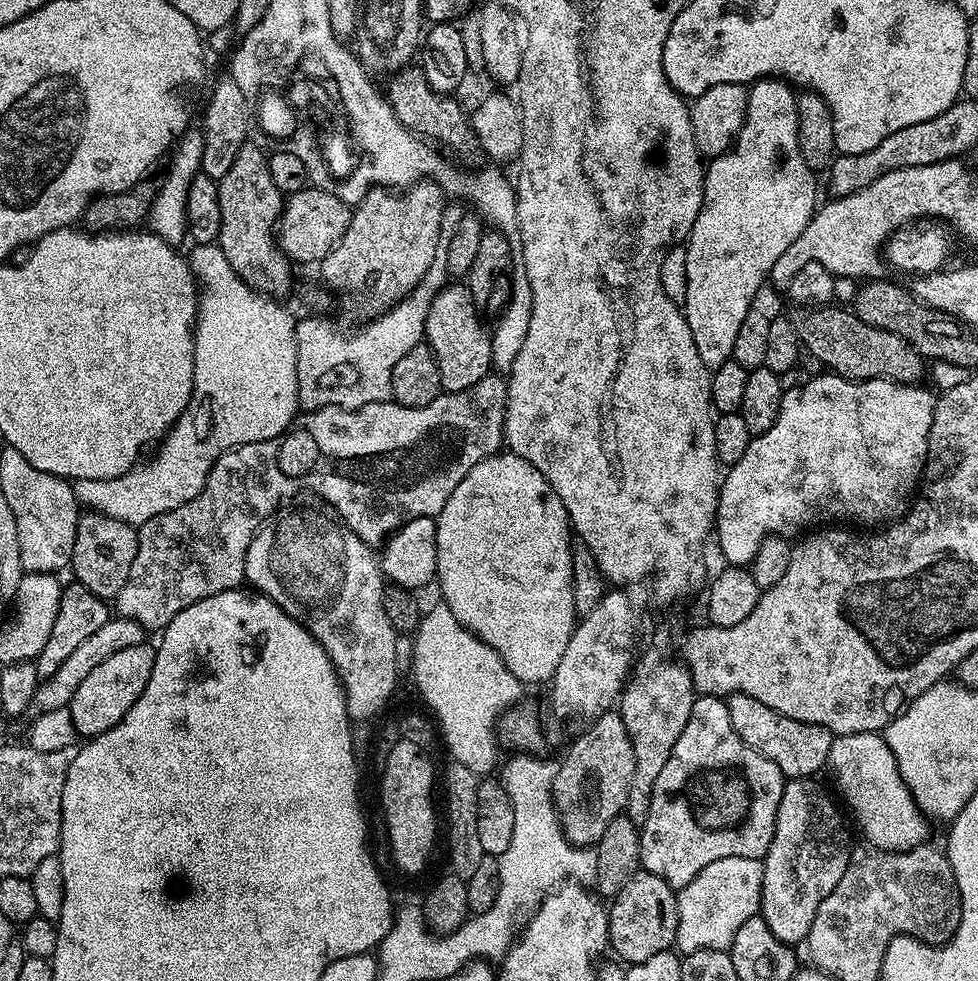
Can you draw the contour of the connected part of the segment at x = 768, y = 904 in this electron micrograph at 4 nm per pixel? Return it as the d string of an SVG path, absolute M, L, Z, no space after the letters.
M792 778L785 783L782 790L782 802L778 802L778 814L774 826L774 838L770 850L762 857L764 873L762 874L762 894L760 895L759 915L764 917L766 926L774 930L774 938L789 946L807 941L810 926L814 926L814 914L818 906L838 886L842 874L846 874L848 859L852 857L854 845L848 841L848 828L836 809L837 801L824 793L824 788L812 778Z

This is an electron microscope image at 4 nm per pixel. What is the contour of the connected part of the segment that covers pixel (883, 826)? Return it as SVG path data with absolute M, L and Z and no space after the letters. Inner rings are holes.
M859 732L846 734L833 739L830 754L826 765L827 771L832 771L836 779L836 788L840 791L839 799L848 803L860 832L865 836L867 843L873 848L880 848L883 852L905 852L911 848L919 848L925 843L928 836L929 817L921 812L916 799L910 794L906 782L896 765L894 754L890 746L884 741L883 735L878 732Z

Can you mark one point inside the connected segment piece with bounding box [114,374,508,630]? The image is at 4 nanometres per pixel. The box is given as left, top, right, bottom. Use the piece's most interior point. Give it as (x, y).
(379, 466)

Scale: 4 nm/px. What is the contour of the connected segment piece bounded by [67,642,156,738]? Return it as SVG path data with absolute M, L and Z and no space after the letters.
M145 642L138 646L126 646L118 650L118 654L110 654L86 678L82 678L82 686L74 690L74 698L67 709L74 718L74 726L81 737L100 736L106 730L118 726L122 718L126 718L126 710L138 702L138 698L146 690L146 682L150 682L150 674L154 670L155 647Z

